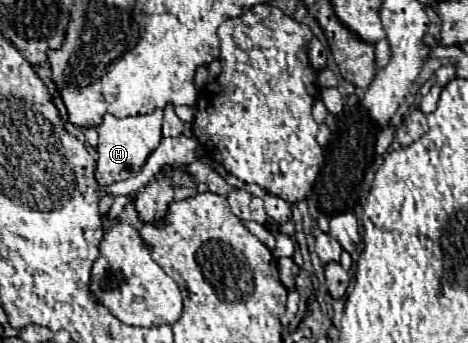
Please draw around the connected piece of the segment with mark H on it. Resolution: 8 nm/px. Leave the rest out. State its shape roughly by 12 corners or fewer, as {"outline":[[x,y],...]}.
{"outline":[[162,109],[98,125],[96,181],[134,177],[160,145]]}

